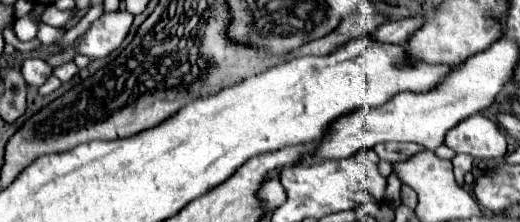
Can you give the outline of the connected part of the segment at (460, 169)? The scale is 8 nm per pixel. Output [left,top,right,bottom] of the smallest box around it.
[452,154,474,186]

